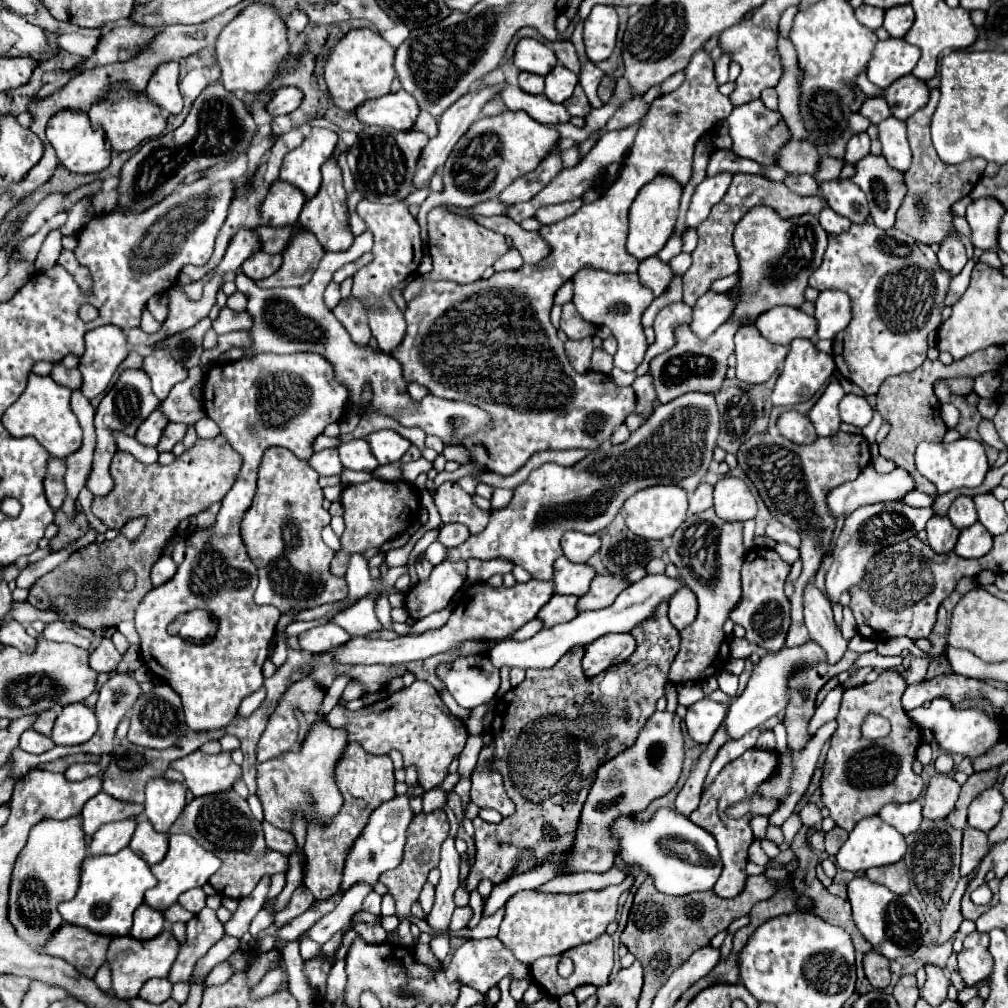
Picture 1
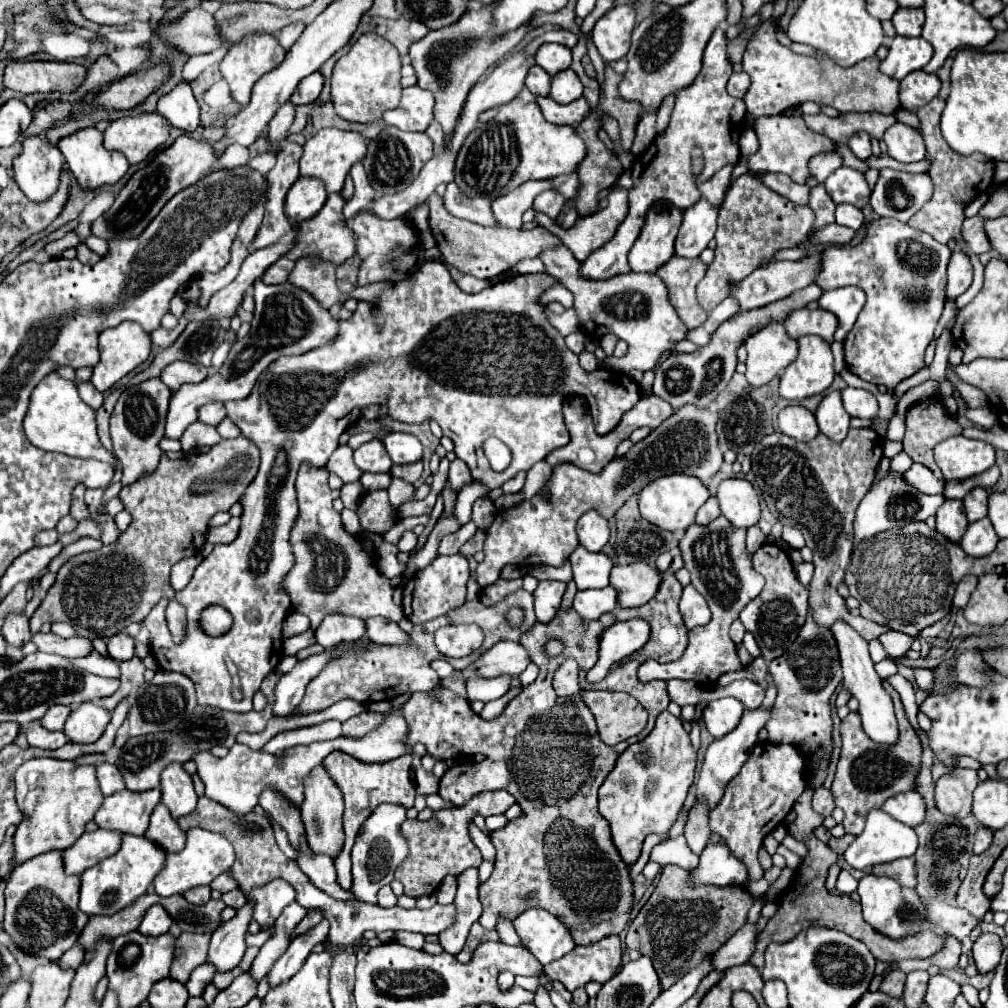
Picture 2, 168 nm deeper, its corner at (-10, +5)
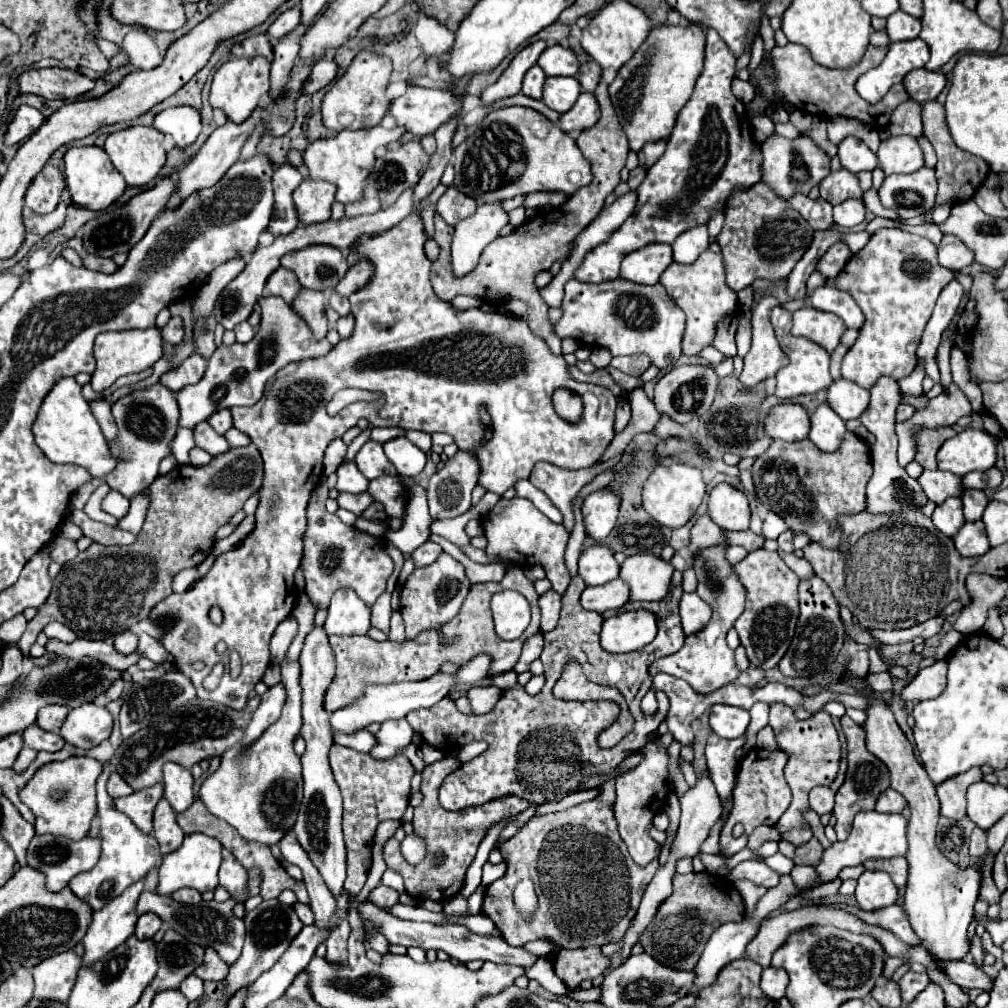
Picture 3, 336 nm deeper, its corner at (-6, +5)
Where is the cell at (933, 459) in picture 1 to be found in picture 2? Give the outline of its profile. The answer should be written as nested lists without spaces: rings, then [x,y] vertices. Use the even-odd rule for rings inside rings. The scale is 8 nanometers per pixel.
[[[956,435],[934,447],[934,459],[946,481],[964,481],[988,471],[994,465],[994,447],[986,441]]]

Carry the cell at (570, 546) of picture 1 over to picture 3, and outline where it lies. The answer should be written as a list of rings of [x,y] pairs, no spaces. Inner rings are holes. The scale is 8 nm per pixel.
[[[610,487],[598,489],[592,495],[588,495],[582,505],[586,535],[592,537],[594,541],[604,541],[616,525],[618,509],[620,509],[620,495]]]

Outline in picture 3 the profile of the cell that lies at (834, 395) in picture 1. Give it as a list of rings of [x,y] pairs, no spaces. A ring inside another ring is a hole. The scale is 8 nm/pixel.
[[[824,403],[816,409],[812,415],[812,427],[808,433],[808,439],[820,449],[820,451],[834,451],[846,433],[844,421]]]

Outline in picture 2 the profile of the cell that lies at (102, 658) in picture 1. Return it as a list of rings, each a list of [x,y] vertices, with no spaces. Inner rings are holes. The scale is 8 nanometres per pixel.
[[[116,633],[108,639],[108,655],[116,661],[128,661],[134,657],[134,639],[126,633]]]

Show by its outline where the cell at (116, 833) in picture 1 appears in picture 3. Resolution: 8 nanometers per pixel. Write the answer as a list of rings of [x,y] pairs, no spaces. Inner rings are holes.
[[[50,833],[44,835],[34,835],[30,845],[28,845],[28,855],[26,855],[26,865],[32,869],[38,869],[40,873],[46,875],[46,889],[50,893],[58,893],[68,885],[68,881],[82,873],[88,871],[98,863],[100,857],[100,841],[92,837],[84,837],[80,841],[72,841],[66,837],[52,837]]]

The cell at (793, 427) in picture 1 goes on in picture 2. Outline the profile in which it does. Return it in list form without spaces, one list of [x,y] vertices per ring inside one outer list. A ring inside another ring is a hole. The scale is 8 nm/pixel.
[[[802,405],[782,409],[778,415],[778,429],[798,441],[812,441],[820,433],[814,413]]]

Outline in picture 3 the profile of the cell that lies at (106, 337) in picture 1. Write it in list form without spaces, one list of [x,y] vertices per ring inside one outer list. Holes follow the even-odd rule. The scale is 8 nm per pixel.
[[[148,327],[144,331],[106,331],[96,337],[94,345],[94,357],[96,357],[96,371],[92,373],[92,389],[94,391],[106,391],[118,377],[140,373],[144,369],[154,367],[154,363],[162,357],[162,335],[160,329]]]

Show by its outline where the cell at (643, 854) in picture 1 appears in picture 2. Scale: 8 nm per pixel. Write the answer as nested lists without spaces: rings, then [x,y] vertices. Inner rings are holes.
[[[710,835],[704,851],[700,853],[698,867],[688,871],[692,885],[742,885],[746,881],[746,867],[730,853],[726,841],[718,835]]]

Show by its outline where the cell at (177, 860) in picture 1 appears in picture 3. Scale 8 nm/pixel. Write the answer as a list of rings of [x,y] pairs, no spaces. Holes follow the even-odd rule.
[[[202,833],[186,835],[182,847],[176,849],[174,853],[164,855],[162,865],[158,867],[158,873],[160,873],[158,893],[160,895],[172,895],[174,891],[184,889],[184,887],[192,887],[200,893],[214,891],[218,887],[218,869],[220,869],[220,861],[222,861],[220,851],[222,851],[222,845],[214,837],[208,837]]]

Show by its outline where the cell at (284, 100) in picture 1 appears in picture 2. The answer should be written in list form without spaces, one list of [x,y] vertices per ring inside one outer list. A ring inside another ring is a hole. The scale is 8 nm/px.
[[[316,71],[310,77],[304,77],[302,83],[298,85],[296,93],[290,97],[292,105],[306,105],[306,103],[314,103],[322,91],[324,85],[324,77]]]

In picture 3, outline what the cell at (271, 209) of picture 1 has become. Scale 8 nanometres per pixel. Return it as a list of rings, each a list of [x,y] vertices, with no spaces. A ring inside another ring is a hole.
[[[304,179],[300,187],[294,191],[294,203],[298,209],[300,223],[320,223],[330,219],[330,209],[334,203],[336,185],[316,179]]]

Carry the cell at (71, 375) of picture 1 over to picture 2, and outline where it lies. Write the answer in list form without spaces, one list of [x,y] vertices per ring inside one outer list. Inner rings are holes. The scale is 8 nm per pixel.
[[[76,381],[76,387],[78,387],[78,393],[80,393],[82,401],[84,401],[84,403],[88,403],[92,409],[98,409],[98,407],[102,405],[104,395],[102,395],[102,393],[98,393],[90,381],[82,381],[82,383],[80,383],[80,381]]]

